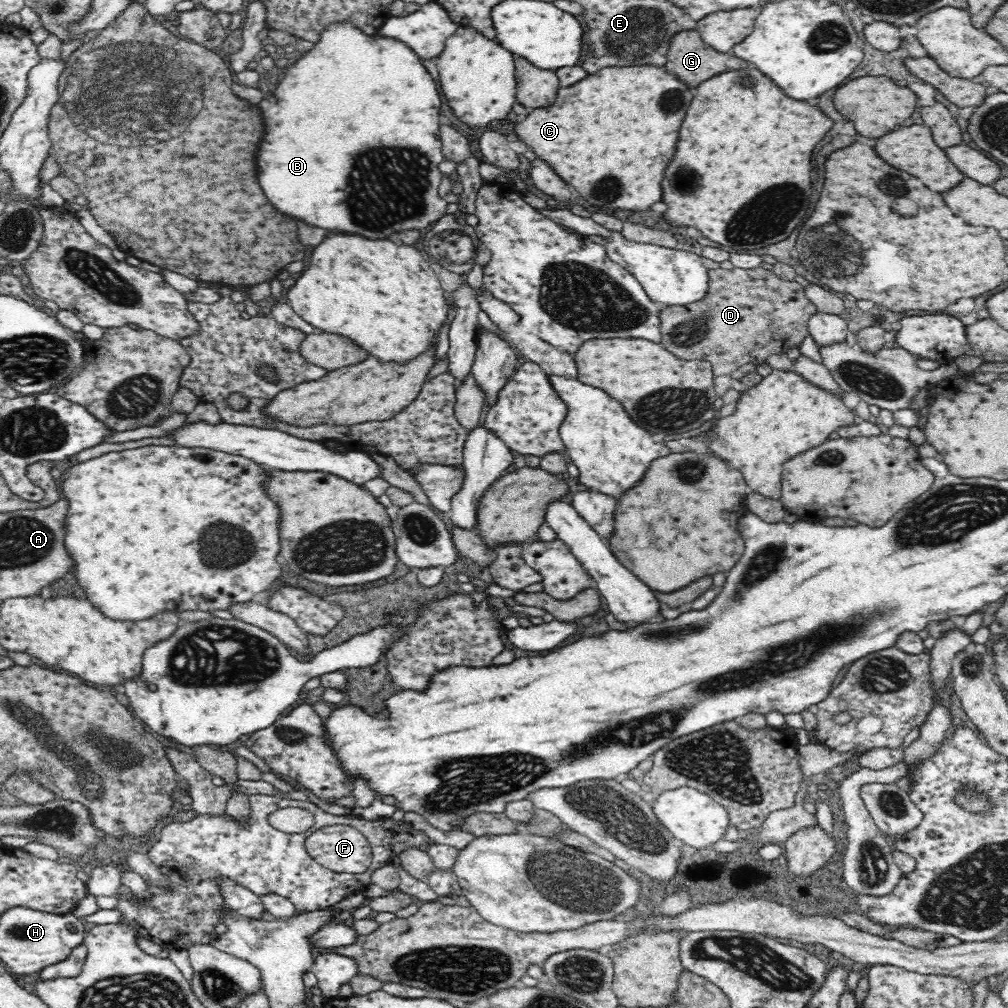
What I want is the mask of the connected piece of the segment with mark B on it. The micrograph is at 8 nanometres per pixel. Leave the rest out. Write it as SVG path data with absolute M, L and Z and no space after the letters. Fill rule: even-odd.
M347 22L330 24L322 32L320 40L314 47L287 69L283 80L278 83L270 96L270 98L264 97L258 104L264 128L256 154L256 168L258 168L258 184L274 210L288 218L293 218L296 222L312 224L314 228L322 228L332 234L354 234L366 240L388 240L392 234L398 232L422 230L446 215L444 211L447 202L440 197L438 190L442 180L438 166L445 160L438 132L442 102L436 84L422 65L422 60L405 44L395 38L380 38L377 33L366 36ZM376 168L388 168L378 184L376 184Z

